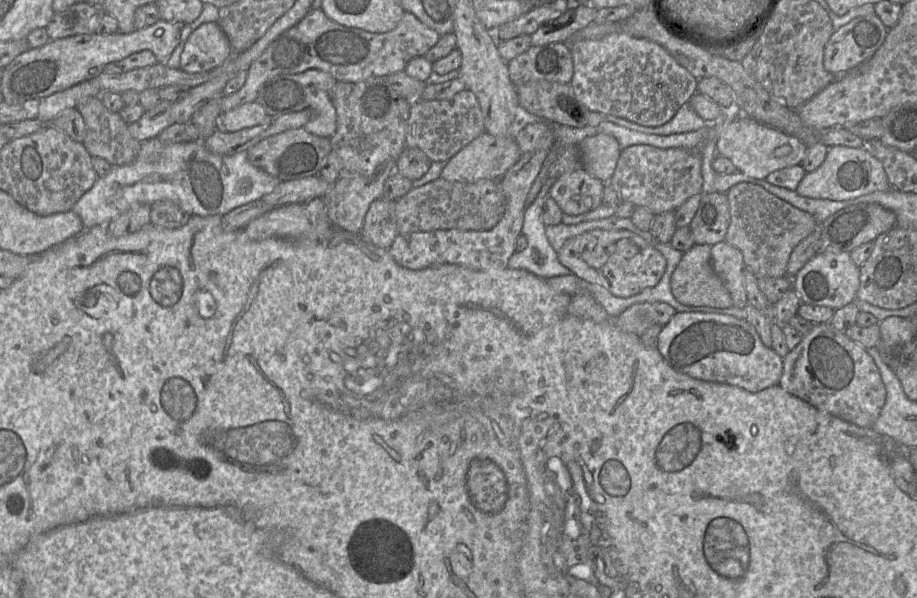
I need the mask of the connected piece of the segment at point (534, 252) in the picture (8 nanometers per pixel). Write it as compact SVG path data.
M550 180L546 182L534 202L525 209L521 235L527 237L528 244L524 250L515 252L509 258L507 268L524 269L545 279L571 274L570 270L559 262L557 252L546 237L545 229L547 226L545 226L541 220L542 204L544 199L548 196L550 188L554 185L553 181L554 180Z

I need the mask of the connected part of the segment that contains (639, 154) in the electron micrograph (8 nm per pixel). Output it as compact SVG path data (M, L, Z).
M634 145L621 150L614 174L608 183L617 192L619 203L629 202L643 206L658 215L675 211L687 199L701 193L701 166L701 145L693 149Z

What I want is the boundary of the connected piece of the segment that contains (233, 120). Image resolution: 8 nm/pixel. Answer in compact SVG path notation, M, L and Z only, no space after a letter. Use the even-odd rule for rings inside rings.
M257 102L240 105L230 111L222 112L218 128L222 132L236 132L264 123L268 118L264 108Z

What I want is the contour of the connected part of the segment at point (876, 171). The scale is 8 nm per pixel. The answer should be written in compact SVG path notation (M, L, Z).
M832 146L828 147L822 165L813 172L806 172L796 192L809 198L843 201L877 191L887 191L890 188L882 163L865 146Z

